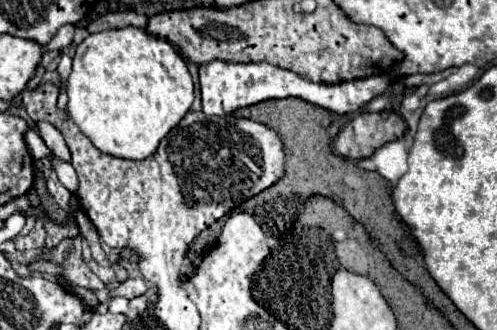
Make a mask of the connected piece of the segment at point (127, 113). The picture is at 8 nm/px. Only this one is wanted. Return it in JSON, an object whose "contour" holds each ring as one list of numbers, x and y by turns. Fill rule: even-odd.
{"contour":[[138,27,88,35,76,49,66,91,72,121,102,153,120,159,152,155,194,103,194,81,176,47]]}

